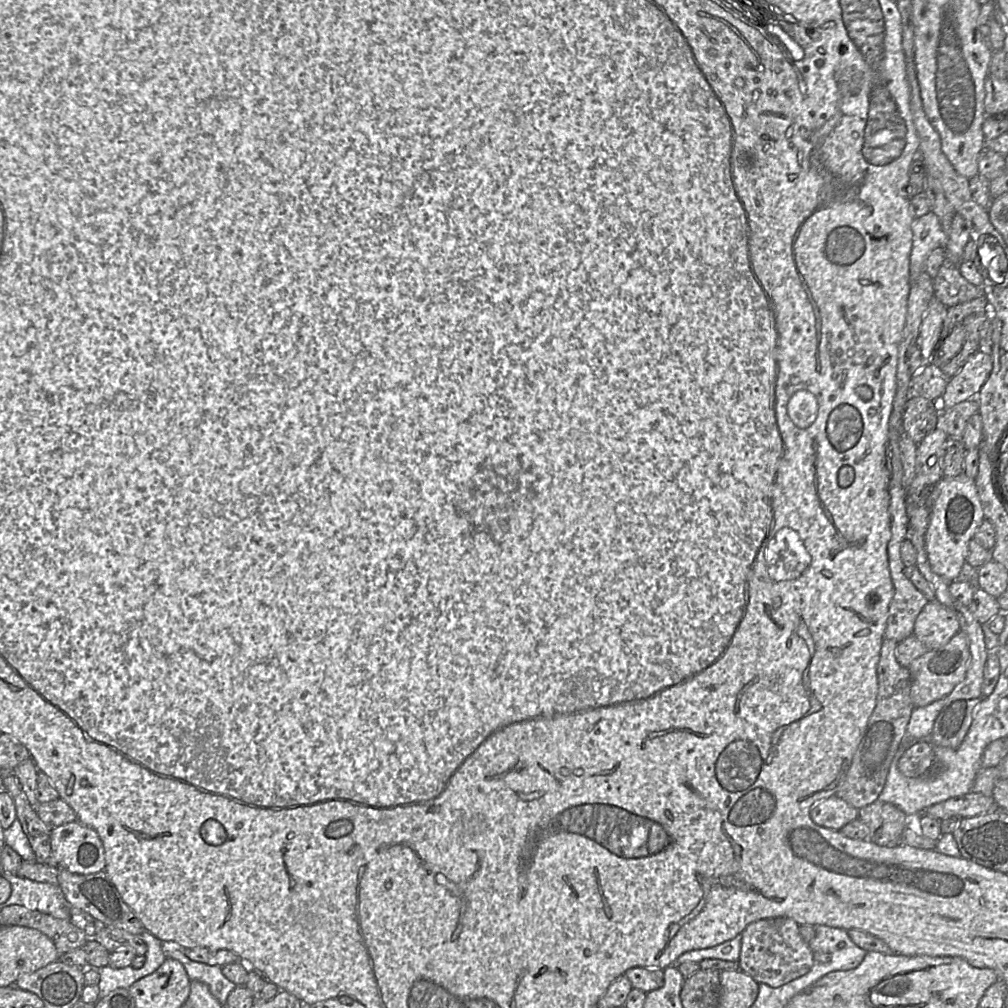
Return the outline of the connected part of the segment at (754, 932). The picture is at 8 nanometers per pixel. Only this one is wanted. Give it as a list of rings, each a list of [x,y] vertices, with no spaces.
[[[777,917],[758,920],[749,924],[741,935],[739,970],[758,984],[780,987],[808,973],[815,963],[813,952],[799,934],[799,925],[793,919]]]

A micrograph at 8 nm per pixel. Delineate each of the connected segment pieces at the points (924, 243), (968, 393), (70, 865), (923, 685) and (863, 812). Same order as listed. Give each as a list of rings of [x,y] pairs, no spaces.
[[[932,211],[913,219],[912,233],[910,276],[914,280],[925,271],[925,261],[929,254],[934,249],[943,247],[946,233],[943,231],[938,217]]]
[[[979,349],[972,354],[961,370],[948,379],[946,389],[937,404],[937,411],[976,397],[993,368],[993,358],[988,350]]]
[[[79,820],[51,830],[50,864],[72,873],[104,872],[105,850],[99,834]]]
[[[959,631],[948,643],[937,649],[929,650],[912,661],[910,696],[915,707],[924,707],[932,702],[947,697],[966,676],[970,661],[968,636]]]
[[[875,801],[859,809],[858,819],[869,828],[868,840],[879,846],[899,844],[911,818],[895,805]]]

